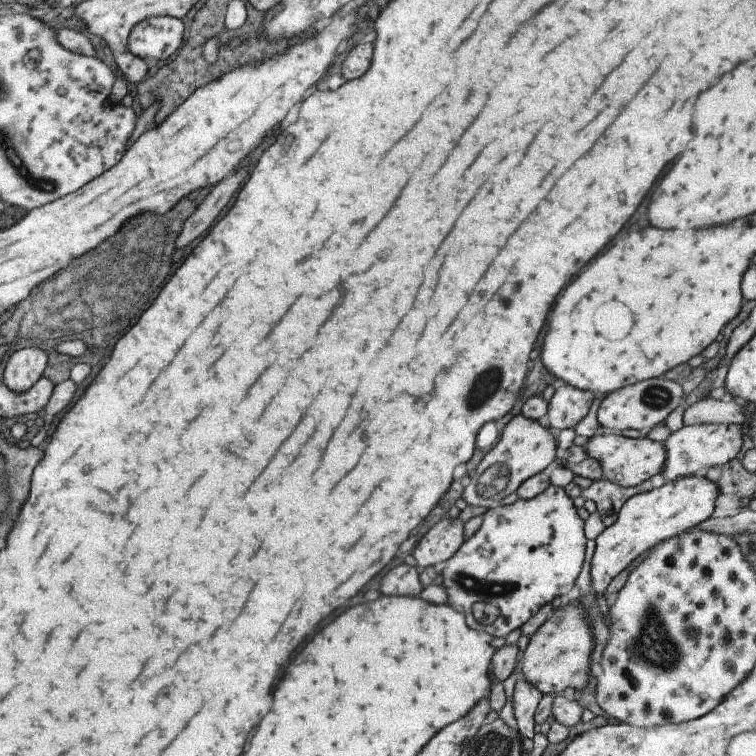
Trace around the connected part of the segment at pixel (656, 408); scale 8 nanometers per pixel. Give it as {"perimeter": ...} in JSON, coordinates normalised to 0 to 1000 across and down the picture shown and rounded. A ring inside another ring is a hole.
{"perimeter":[[[880,496],[854,501],[800,522],[790,542],[790,557],[798,566],[816,566],[821,570],[839,566],[856,571],[880,558],[882,550],[902,533],[905,524],[902,509],[882,501]]]}

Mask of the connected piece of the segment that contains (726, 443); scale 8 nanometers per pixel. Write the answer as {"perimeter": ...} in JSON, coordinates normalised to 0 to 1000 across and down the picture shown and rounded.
{"perimeter":[[[925,561],[905,562],[899,569],[886,573],[880,582],[881,611],[874,624],[882,638],[901,634],[906,630],[930,630],[938,619],[964,612],[981,593],[983,569],[975,561]]]}

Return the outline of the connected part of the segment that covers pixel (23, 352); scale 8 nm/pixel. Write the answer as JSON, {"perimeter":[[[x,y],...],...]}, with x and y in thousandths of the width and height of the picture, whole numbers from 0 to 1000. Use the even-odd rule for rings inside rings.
{"perimeter":[[[33,460],[19,464],[11,472],[4,488],[4,505],[19,521],[40,516],[57,499],[63,470],[52,460]]]}

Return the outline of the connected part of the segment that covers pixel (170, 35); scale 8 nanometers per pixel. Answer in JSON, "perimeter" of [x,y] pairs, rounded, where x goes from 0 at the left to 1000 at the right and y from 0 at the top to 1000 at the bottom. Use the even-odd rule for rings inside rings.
{"perimeter":[[[226,21],[193,22],[177,33],[168,53],[175,71],[188,77],[220,79],[241,58],[246,34],[241,25]]]}

